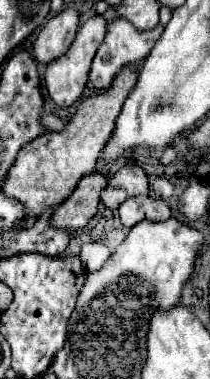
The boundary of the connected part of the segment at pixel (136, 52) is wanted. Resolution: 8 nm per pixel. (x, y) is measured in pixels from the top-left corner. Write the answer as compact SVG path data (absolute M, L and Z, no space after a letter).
M123 17L121 19L115 19L115 21L109 21L107 23L107 35L105 35L101 47L97 49L95 59L93 59L93 65L91 65L91 71L89 71L89 83L97 91L105 91L111 85L113 75L117 75L121 71L121 67L131 65L131 63L137 63L137 61L141 61L141 59L145 59L149 55L149 51L153 49L153 45L161 37L161 33L163 33L163 25L161 23L155 29L151 29L151 31L137 31Z

